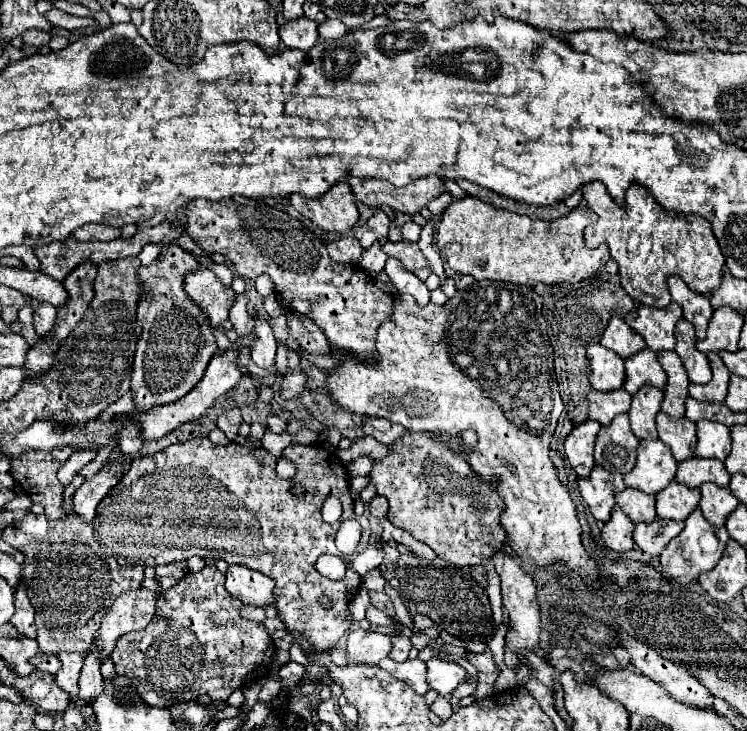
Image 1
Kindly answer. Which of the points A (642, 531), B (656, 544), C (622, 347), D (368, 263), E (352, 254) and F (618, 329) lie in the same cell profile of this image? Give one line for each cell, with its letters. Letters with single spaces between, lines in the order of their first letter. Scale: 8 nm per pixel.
A B
C F
D
E

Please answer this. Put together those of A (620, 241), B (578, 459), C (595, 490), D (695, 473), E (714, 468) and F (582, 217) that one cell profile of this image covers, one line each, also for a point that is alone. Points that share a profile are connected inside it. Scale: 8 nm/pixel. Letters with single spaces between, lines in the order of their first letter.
A
B
C
D E
F

